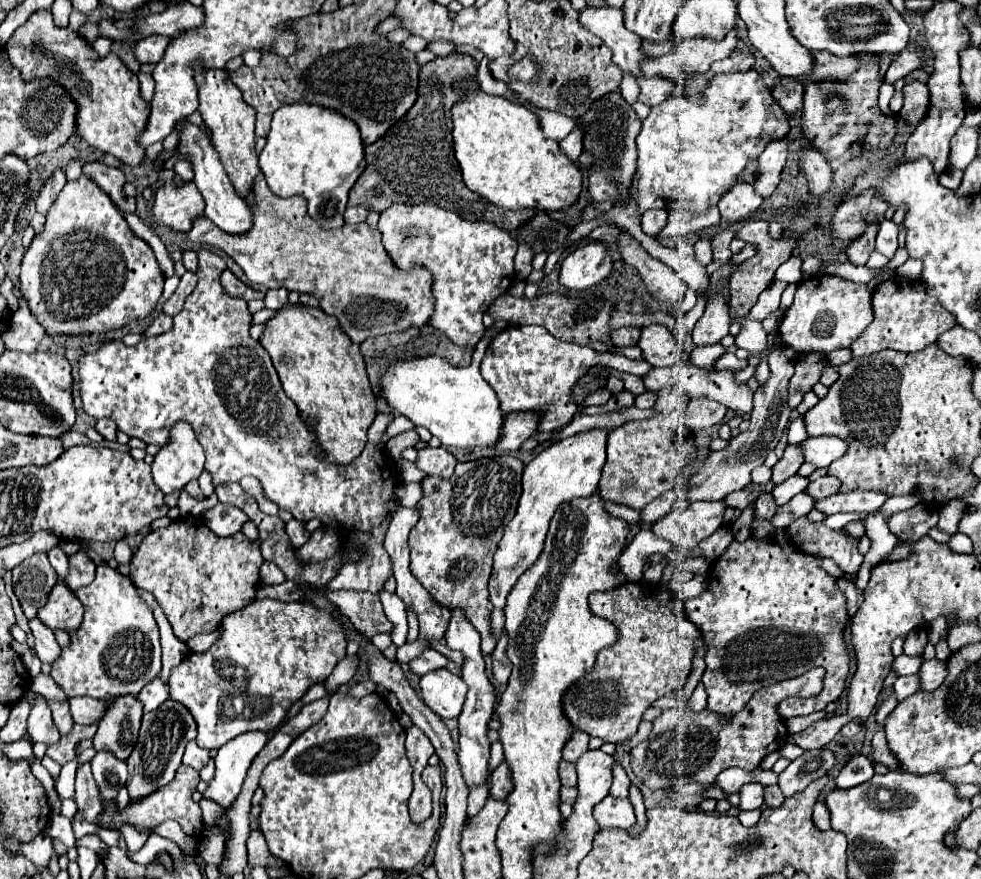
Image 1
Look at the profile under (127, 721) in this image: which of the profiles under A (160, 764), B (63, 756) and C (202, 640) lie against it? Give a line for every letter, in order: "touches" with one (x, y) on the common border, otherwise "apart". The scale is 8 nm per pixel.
A: touches (137, 736)
B: touches (96, 730)
C: apart

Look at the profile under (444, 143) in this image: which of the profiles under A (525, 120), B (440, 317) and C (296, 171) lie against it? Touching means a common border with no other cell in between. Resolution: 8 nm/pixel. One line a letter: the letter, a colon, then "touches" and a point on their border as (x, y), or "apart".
A: touches (458, 161)
B: touches (449, 210)
C: touches (359, 176)

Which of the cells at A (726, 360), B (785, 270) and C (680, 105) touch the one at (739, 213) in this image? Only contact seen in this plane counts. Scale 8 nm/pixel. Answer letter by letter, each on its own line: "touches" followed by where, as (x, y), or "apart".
A: apart
B: apart
C: touches (728, 192)

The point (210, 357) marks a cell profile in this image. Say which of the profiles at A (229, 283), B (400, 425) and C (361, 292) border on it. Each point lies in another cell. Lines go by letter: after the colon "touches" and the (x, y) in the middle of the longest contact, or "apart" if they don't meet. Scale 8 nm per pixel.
A: touches (226, 292)
B: touches (385, 431)
C: touches (204, 247)

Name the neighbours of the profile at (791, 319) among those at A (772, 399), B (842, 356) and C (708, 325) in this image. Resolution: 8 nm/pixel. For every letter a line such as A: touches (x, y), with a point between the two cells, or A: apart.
A: touches (790, 348)
B: touches (838, 348)
C: apart

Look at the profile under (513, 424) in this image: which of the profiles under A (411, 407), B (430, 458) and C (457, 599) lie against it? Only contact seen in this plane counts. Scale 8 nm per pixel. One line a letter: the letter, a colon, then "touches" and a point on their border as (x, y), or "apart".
A: touches (502, 431)
B: apart
C: touches (505, 452)

